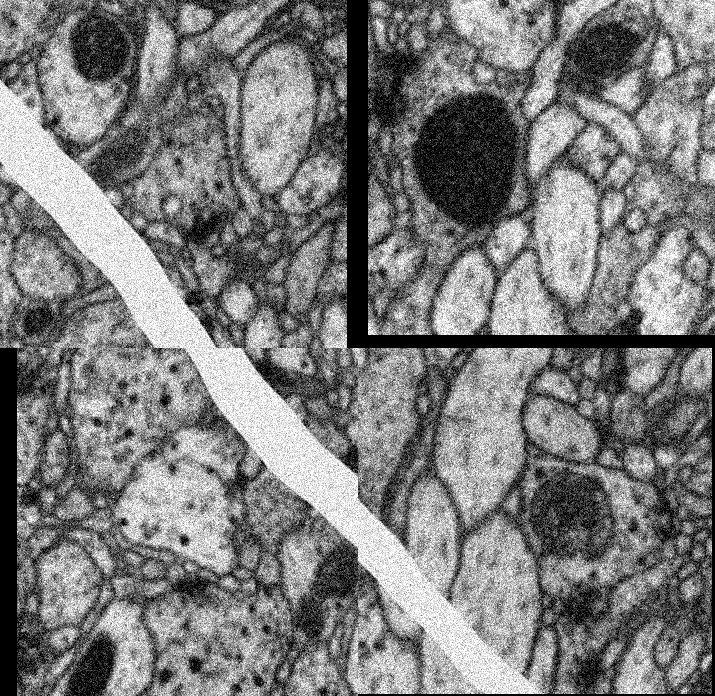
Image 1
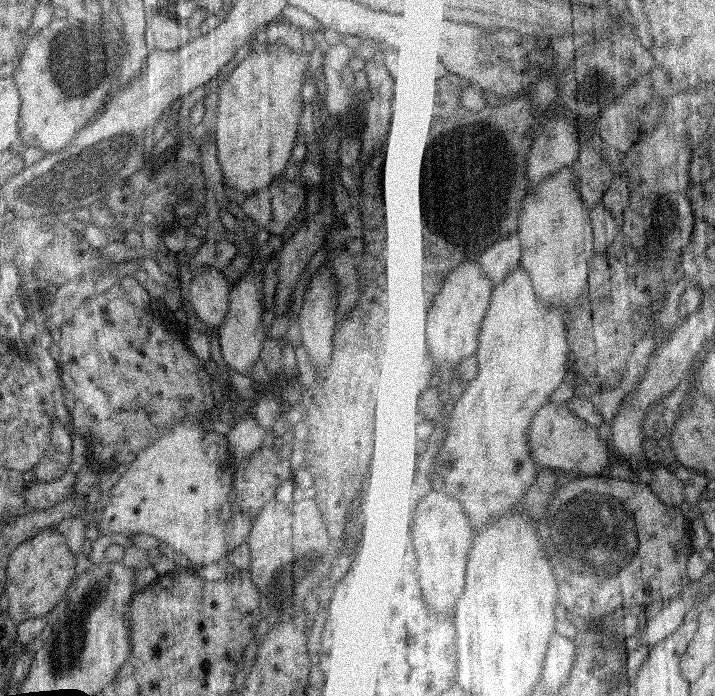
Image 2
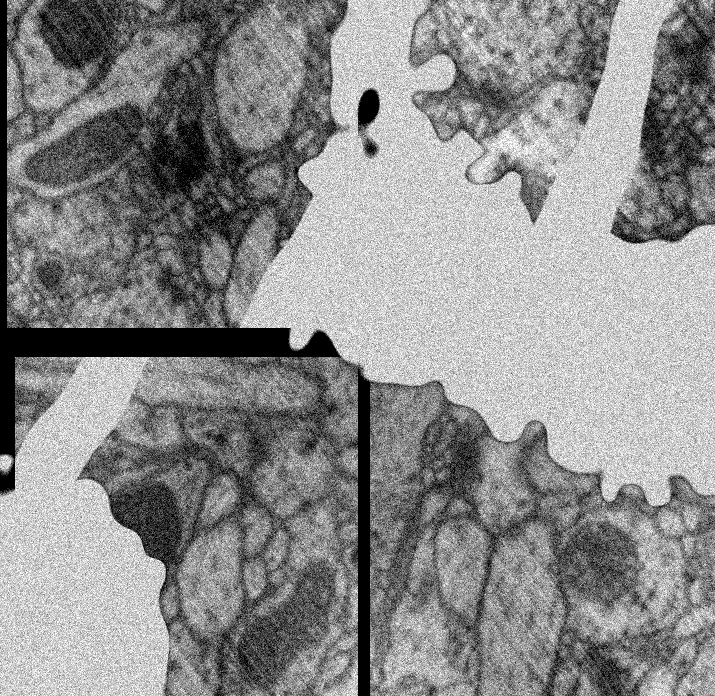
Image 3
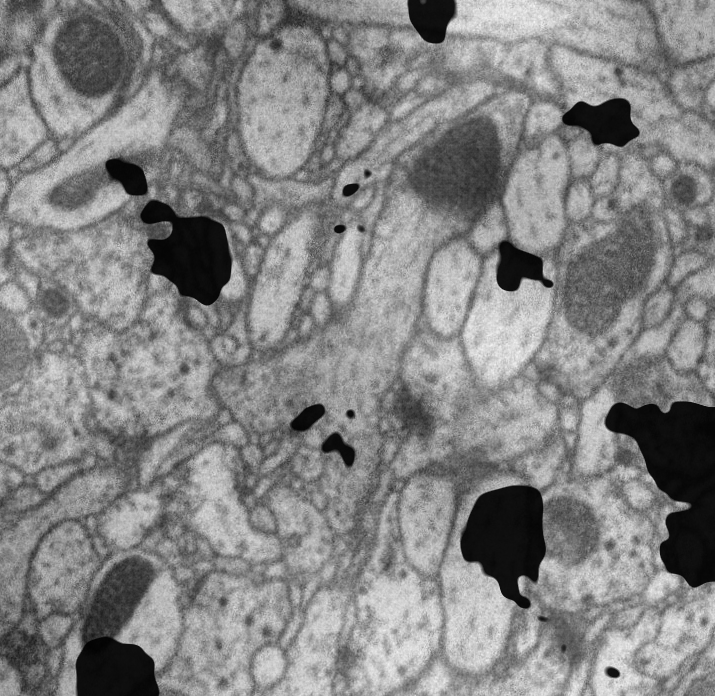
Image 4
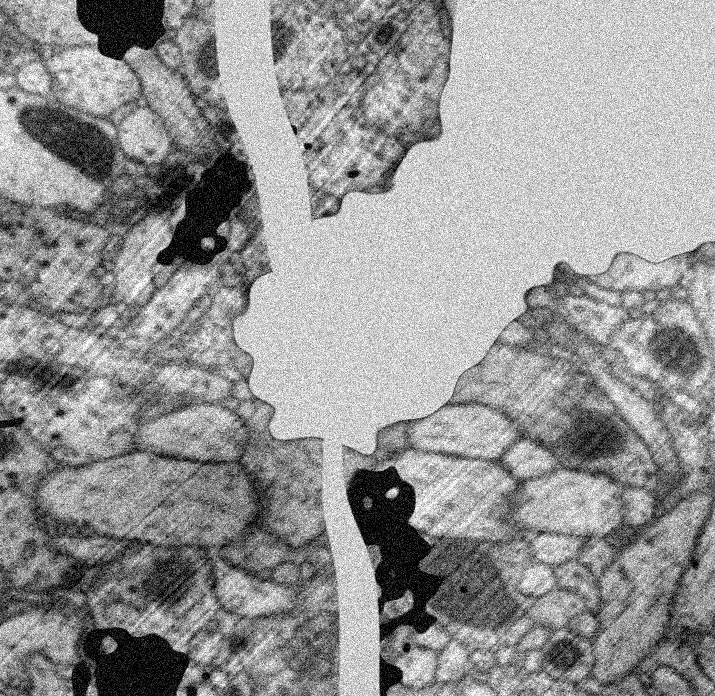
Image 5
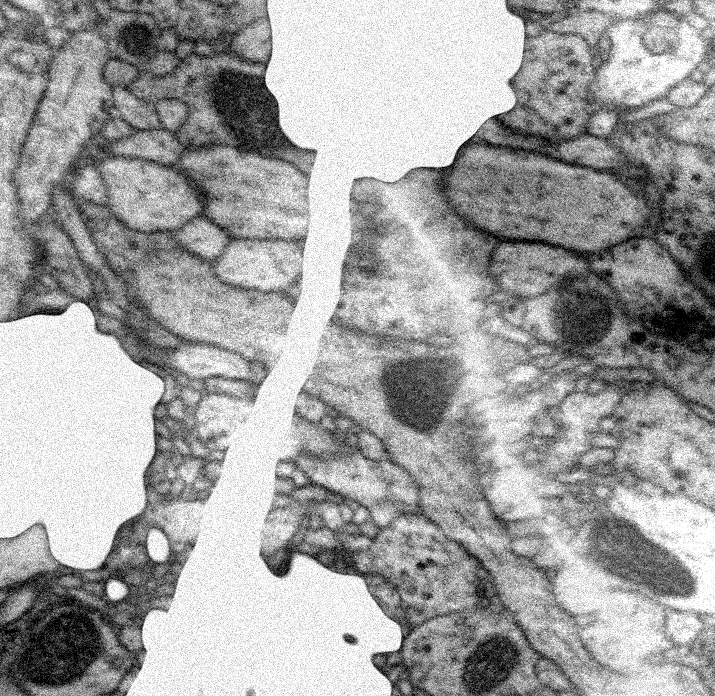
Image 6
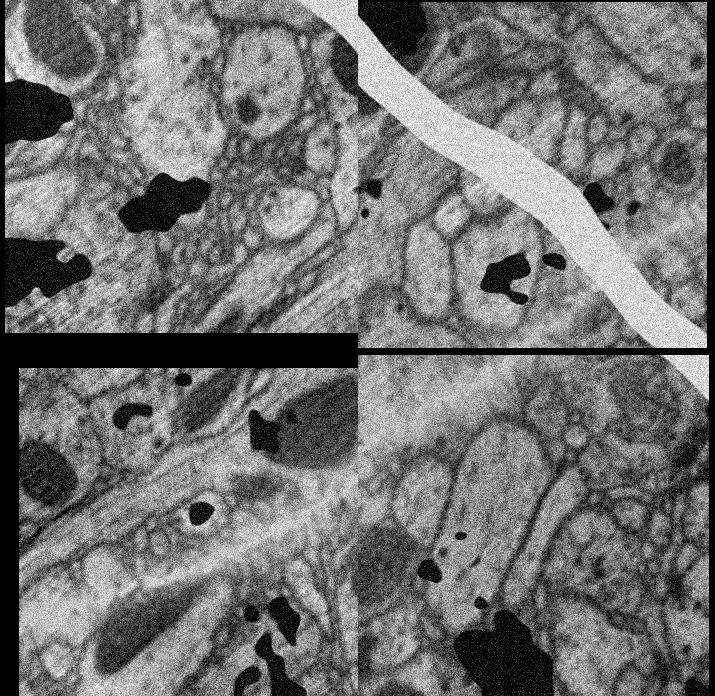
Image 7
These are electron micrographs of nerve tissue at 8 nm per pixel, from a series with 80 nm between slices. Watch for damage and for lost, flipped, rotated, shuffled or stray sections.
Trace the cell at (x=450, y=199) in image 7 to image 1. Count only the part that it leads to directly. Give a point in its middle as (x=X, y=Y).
(x=504, y=245)

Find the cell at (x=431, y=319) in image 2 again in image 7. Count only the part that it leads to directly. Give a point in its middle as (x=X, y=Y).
(x=429, y=288)

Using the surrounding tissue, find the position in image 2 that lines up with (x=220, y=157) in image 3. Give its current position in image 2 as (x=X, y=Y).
(x=216, y=187)

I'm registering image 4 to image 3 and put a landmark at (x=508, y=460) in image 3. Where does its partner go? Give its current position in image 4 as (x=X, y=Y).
(x=473, y=428)

